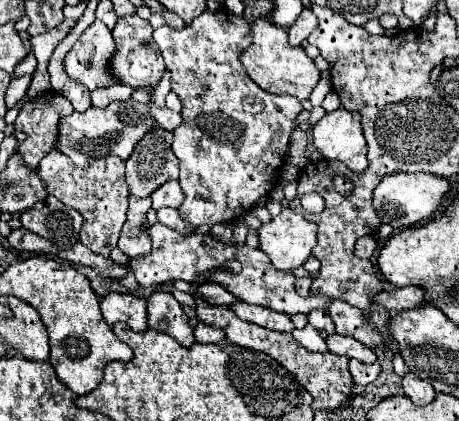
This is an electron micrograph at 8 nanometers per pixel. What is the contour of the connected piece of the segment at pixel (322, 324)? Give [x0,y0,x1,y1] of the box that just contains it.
[308,310,334,334]

